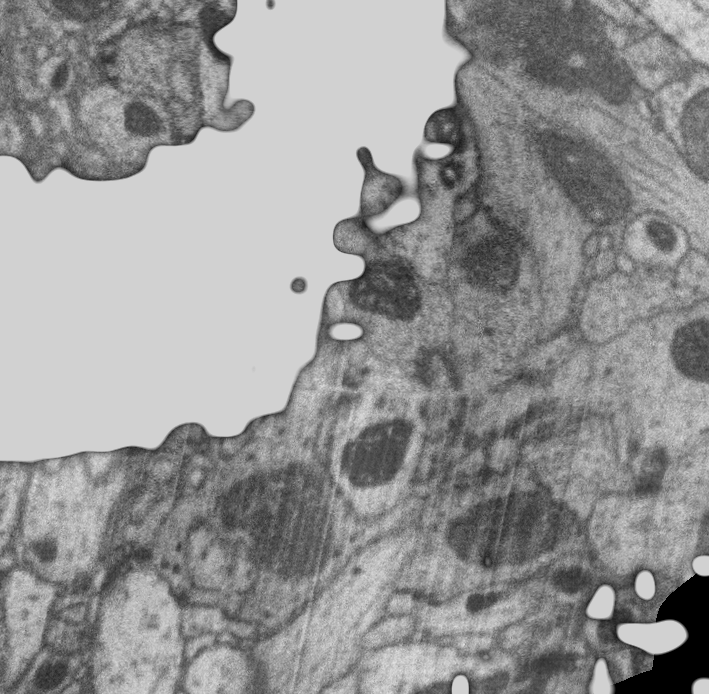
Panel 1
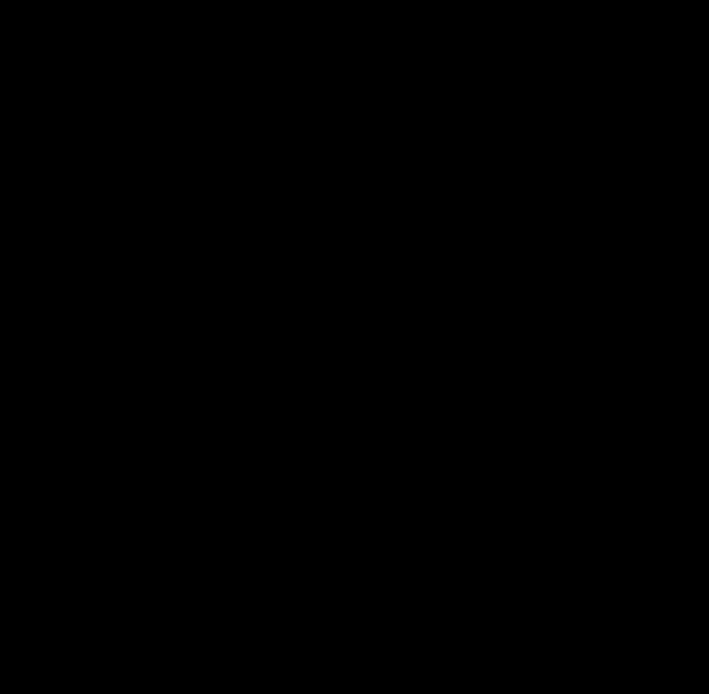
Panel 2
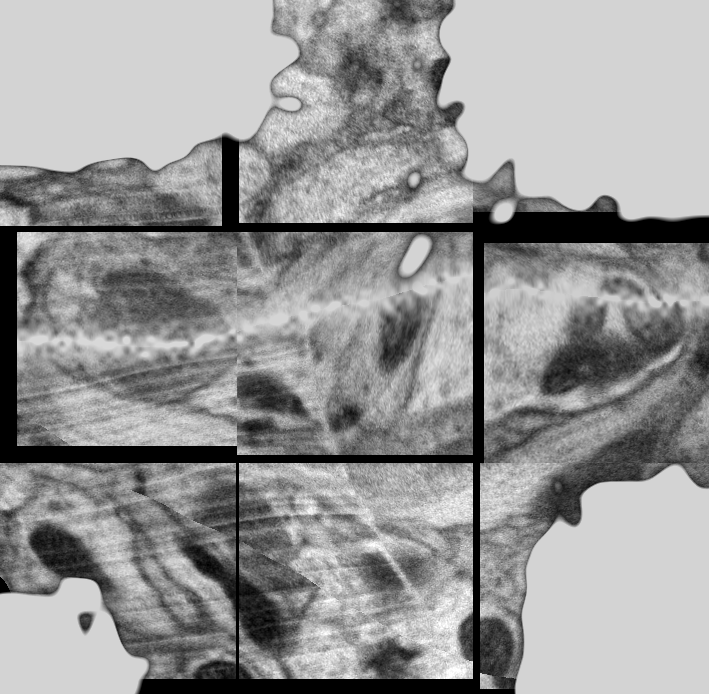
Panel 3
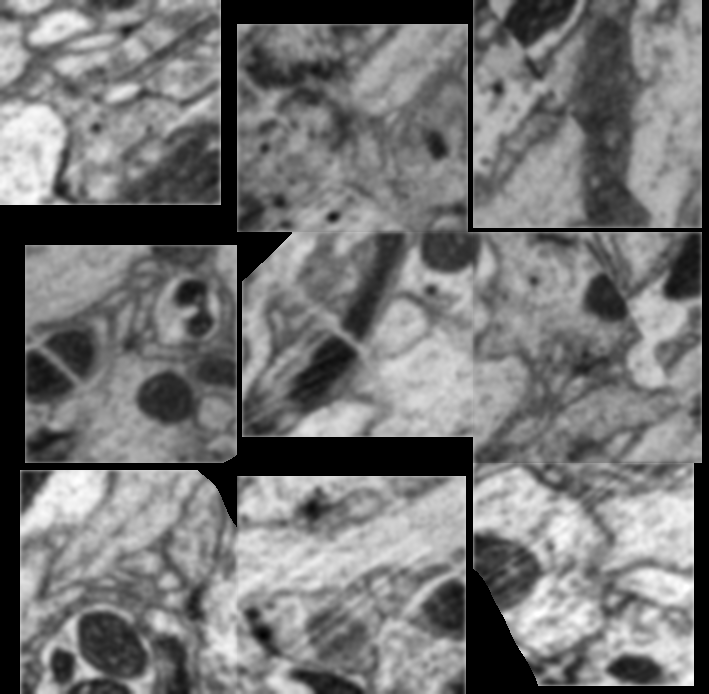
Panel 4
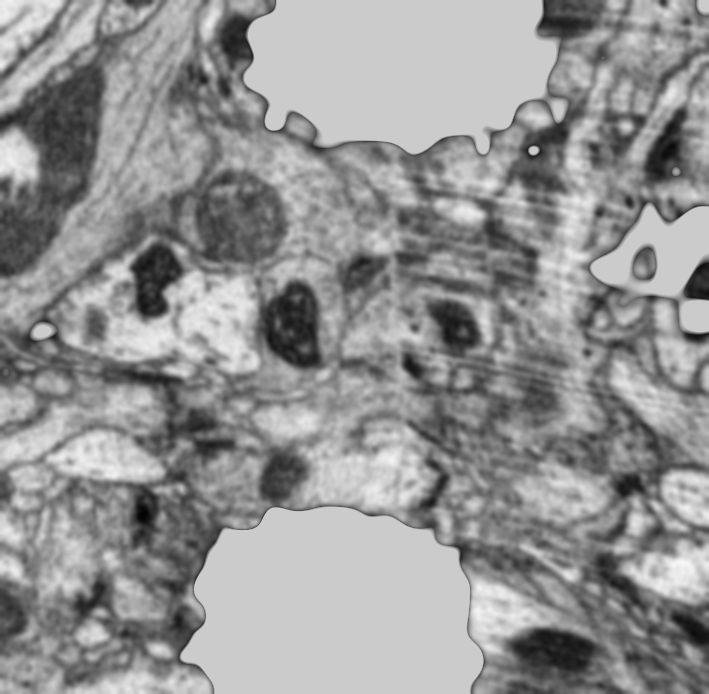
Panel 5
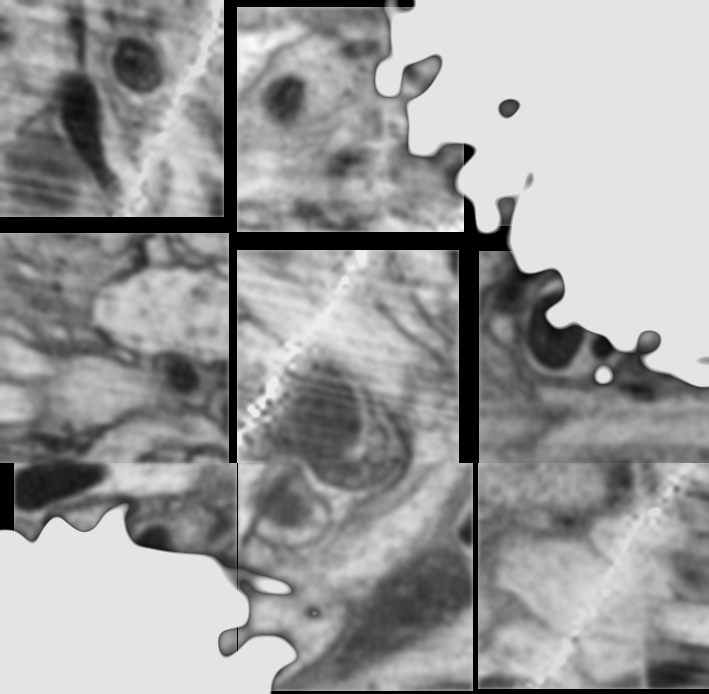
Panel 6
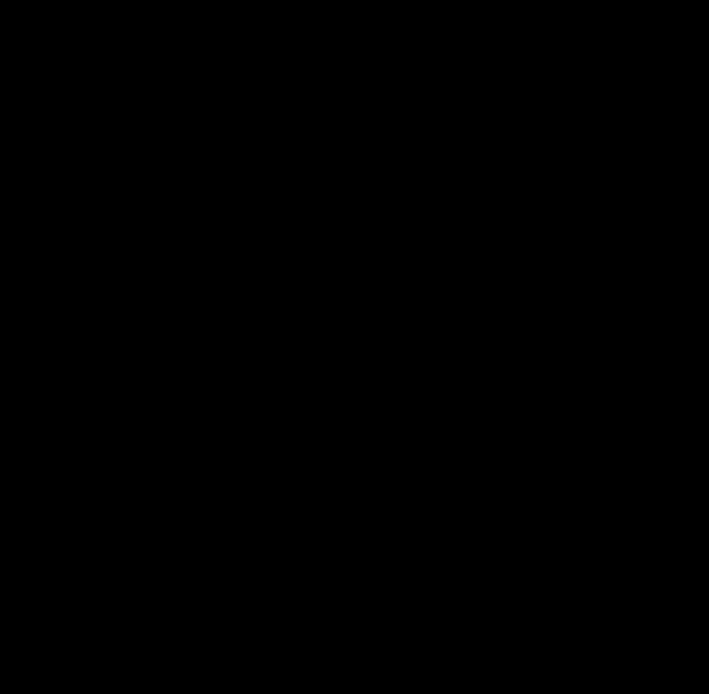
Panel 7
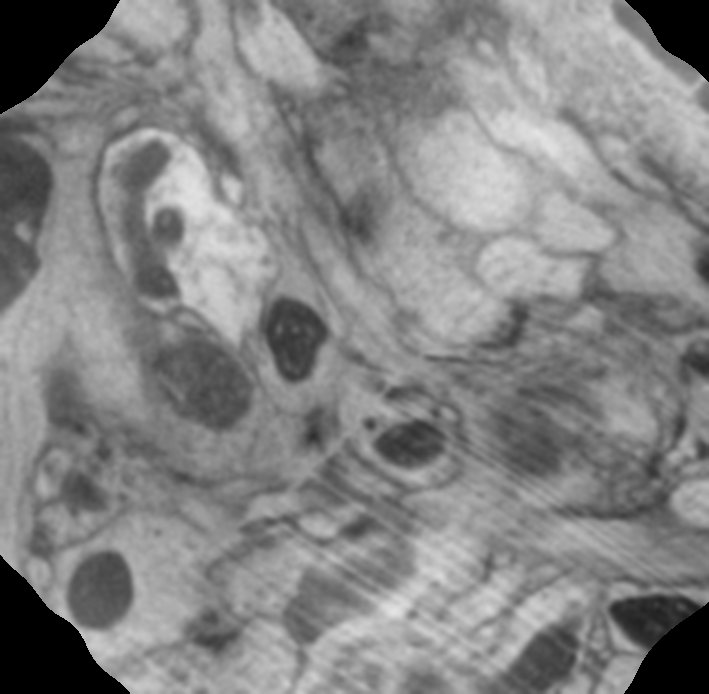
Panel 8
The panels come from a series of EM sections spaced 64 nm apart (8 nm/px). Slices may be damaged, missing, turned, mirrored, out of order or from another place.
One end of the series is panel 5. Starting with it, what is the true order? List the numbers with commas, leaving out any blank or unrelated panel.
5, 8, 1, 3, 6, 4

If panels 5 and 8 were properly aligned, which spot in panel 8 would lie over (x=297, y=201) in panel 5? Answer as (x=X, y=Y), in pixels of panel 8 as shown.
(x=239, y=440)

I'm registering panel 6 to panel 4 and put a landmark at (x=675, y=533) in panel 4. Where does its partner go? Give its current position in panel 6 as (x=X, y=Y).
(x=360, y=323)

